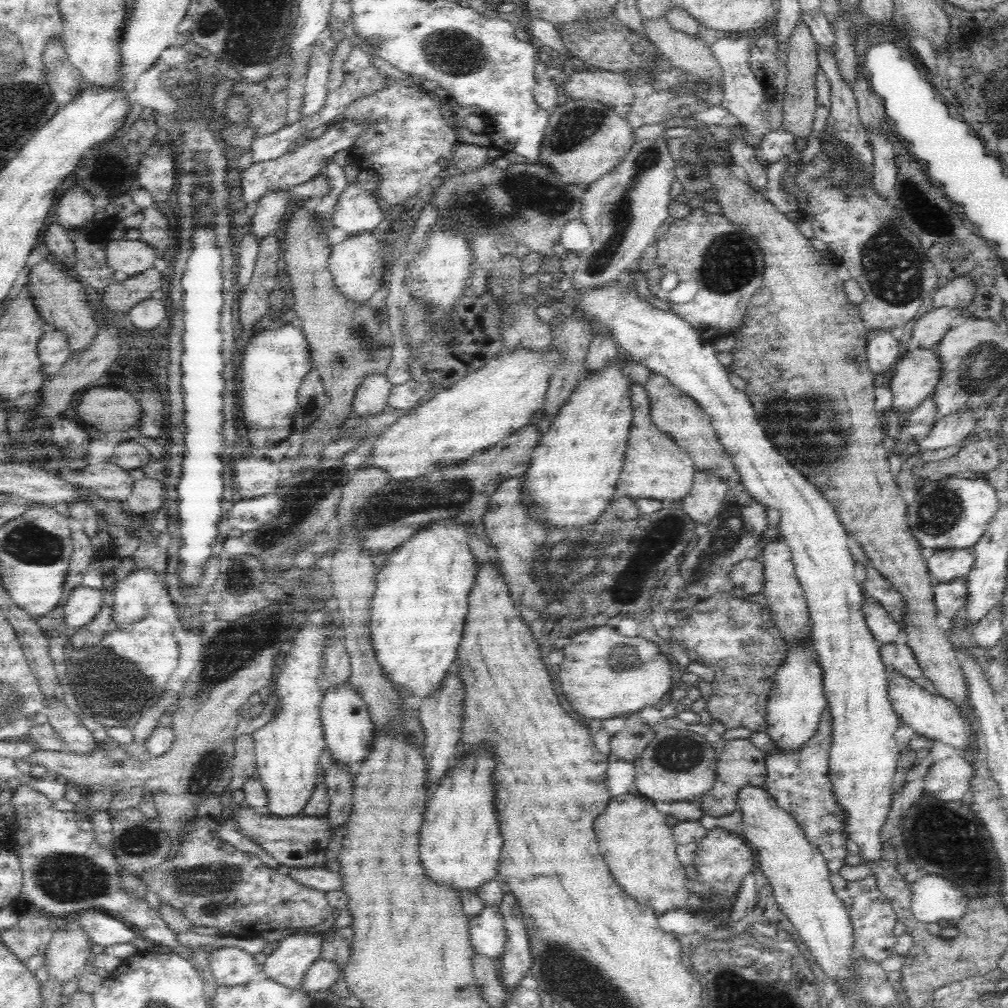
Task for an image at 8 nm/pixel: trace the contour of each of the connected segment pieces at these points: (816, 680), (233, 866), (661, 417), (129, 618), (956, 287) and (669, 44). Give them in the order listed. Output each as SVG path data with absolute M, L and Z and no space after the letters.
M793 643L787 648L786 657L783 658L781 665L777 668L773 676L773 686L771 688L766 708L766 728L772 740L777 743L776 748L785 752L799 751L804 743L807 743L817 731L822 712L826 708L827 698L823 687L823 672L818 661L814 659L812 646L805 643Z
M207 826L190 831L188 836L184 836L180 850L174 854L172 860L167 859L158 866L146 868L144 874L138 878L148 885L150 892L158 896L161 904L169 904L179 910L193 926L216 928L222 934L236 935L239 938L253 938L259 936L263 930L276 928L322 928L335 915L324 897L324 892L302 886L290 876L284 876L266 867L257 856L240 851L220 838L213 837Z
M652 373L650 380L644 384L644 389L648 393L649 413L654 426L672 437L680 448L690 454L695 470L710 470L731 483L729 476L736 471L735 465L719 443L719 437L712 426L711 418L704 409L694 399L675 388L666 376L660 373Z
M138 568L126 575L112 592L114 627L134 624L149 616L162 589L163 584L152 568Z
M962 276L950 282L946 288L934 292L930 296L926 308L964 308L971 303L975 291L972 278Z
M656 18L656 20L642 20L646 29L646 36L655 45L655 49L660 51L670 61L677 70L682 70L695 78L697 83L720 83L723 84L723 74L721 66L716 57L707 45L698 36L690 36L673 29L673 26L666 18Z

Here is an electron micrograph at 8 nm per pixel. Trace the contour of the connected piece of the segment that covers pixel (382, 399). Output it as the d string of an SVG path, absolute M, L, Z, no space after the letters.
M368 373L356 390L352 401L352 412L358 417L381 413L387 405L392 388L385 373Z

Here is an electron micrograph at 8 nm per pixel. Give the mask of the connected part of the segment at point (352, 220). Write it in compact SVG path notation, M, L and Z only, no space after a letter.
M371 168L368 170L360 169L357 181L348 184L336 203L331 216L334 228L339 232L343 232L345 237L375 231L378 224L384 219L382 211L374 199L376 198L376 192L379 195L379 174Z

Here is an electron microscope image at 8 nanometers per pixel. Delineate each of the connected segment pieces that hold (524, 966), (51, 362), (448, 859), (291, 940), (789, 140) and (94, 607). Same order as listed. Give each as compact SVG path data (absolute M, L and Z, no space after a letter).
M506 891L503 896L501 905L499 906L500 912L503 916L503 923L506 932L506 941L504 954L499 961L499 979L502 984L508 990L512 990L519 985L520 980L523 978L526 972L528 972L530 965L532 964L532 957L530 952L530 942L528 939L528 933L526 933L526 927L524 920L521 916L521 912L518 912L519 904L516 902L516 897L512 895L512 892Z
M54 330L44 332L37 346L39 362L46 378L57 375L71 358L70 345L64 333Z
M454 664L442 682L442 688L434 692L432 696L424 698L416 703L419 709L420 722L425 730L424 758L428 764L426 774L426 788L428 788L428 806L426 806L426 818L422 824L422 832L419 838L419 856L422 869L428 875L428 879L439 886L445 886L455 890L458 894L464 894L471 890L478 891L486 882L498 878L500 850L502 850L502 836L496 820L496 808L494 808L494 784L492 784L492 770L494 762L490 754L480 752L476 758L459 758L459 736L462 724L462 682L458 676L458 664Z
M314 934L290 935L276 943L272 954L266 957L261 977L273 980L284 987L301 990L302 979L310 965L320 957L321 947L322 939L314 937Z
M780 128L769 132L755 150L757 161L767 168L784 156L787 157L794 150L795 139L786 129Z
M75 586L64 604L64 619L69 628L88 624L100 612L103 593L99 589Z

